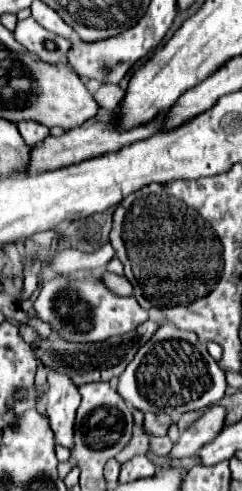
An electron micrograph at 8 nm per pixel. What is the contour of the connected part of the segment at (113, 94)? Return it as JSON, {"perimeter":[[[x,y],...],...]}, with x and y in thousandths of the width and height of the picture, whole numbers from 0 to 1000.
{"perimeter":[[[417,171],[409,183],[384,191],[384,200],[401,204],[409,220],[434,220],[434,224],[467,224],[492,216],[500,200],[508,200],[508,183],[483,175],[483,171]]]}

